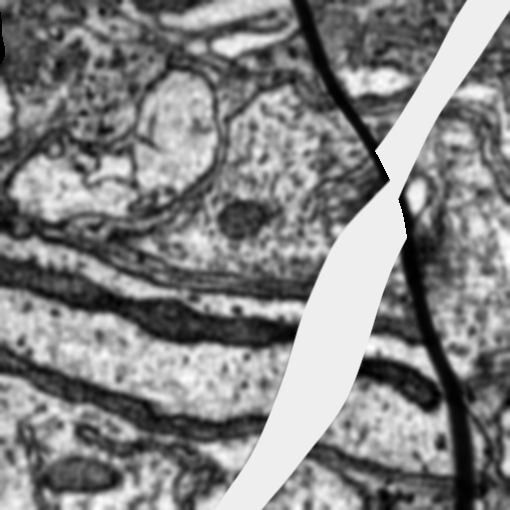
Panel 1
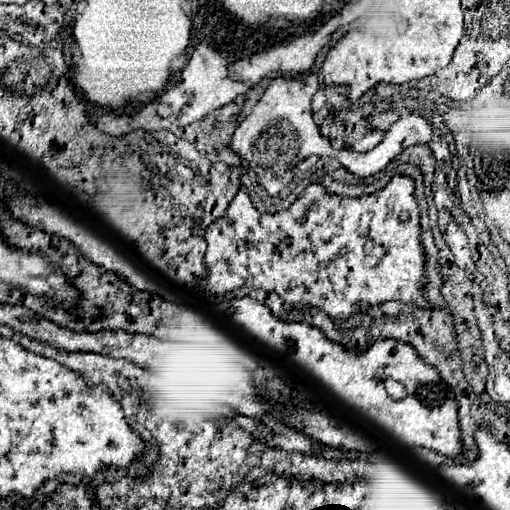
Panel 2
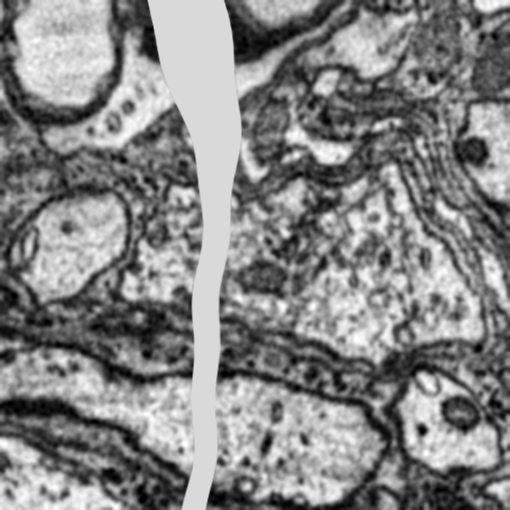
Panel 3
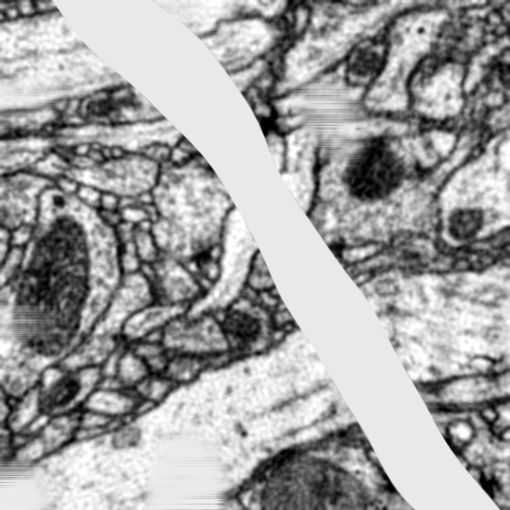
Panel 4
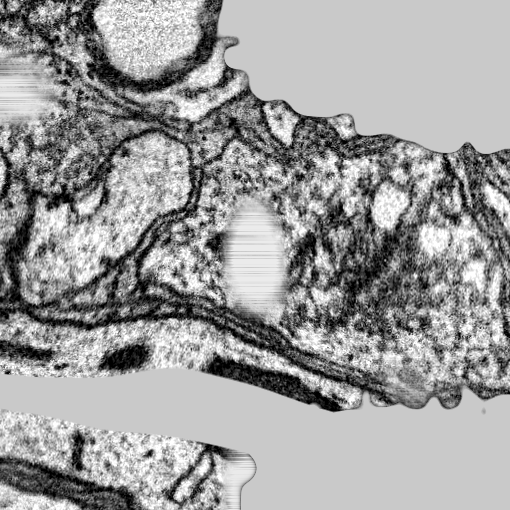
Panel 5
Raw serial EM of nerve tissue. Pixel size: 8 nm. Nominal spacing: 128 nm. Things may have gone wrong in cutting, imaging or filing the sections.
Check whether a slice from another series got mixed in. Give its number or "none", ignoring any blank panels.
4

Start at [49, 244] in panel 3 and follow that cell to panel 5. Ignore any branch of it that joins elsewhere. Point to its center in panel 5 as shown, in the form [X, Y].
[153, 167]

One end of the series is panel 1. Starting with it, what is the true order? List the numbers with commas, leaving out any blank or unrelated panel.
1, 5, 3, 2

